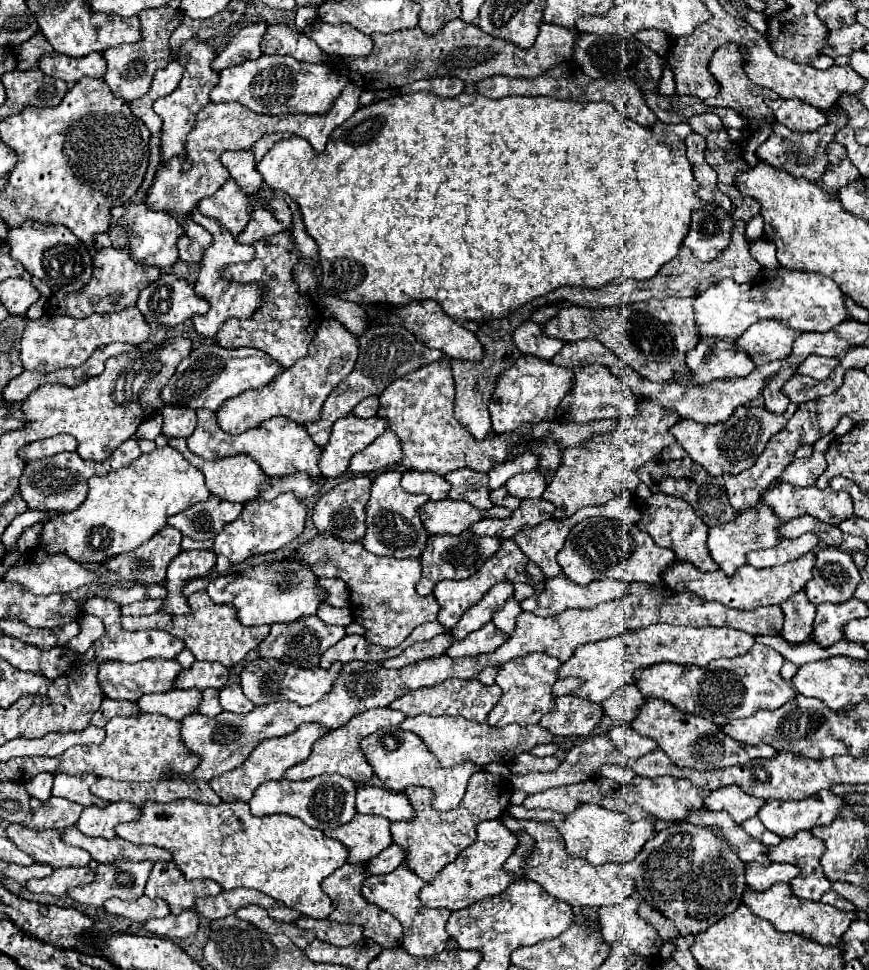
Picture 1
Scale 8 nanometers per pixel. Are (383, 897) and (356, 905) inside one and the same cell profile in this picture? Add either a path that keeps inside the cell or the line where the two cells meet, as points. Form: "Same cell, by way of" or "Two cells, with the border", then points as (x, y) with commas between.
Two cells, with the border (367, 876), (367, 879), (362, 883), (362, 897), (368, 903), (377, 905), (380, 909), (385, 909), (390, 915), (398, 919), (403, 927), (402, 946)

